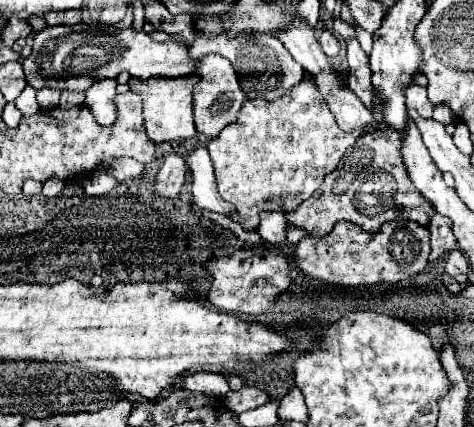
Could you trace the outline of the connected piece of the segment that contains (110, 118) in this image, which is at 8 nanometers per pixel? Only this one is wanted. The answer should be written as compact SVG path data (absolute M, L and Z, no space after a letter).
M101 79L85 91L85 105L91 109L97 123L101 125L115 123L115 103L113 103L117 95L115 87L117 87L115 79Z

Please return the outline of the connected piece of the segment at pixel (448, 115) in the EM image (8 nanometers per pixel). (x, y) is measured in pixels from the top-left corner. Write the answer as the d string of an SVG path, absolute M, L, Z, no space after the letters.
M439 104L434 108L433 119L439 121L439 123L443 123L443 125L448 125L454 123L455 116L449 109L447 109L447 106Z

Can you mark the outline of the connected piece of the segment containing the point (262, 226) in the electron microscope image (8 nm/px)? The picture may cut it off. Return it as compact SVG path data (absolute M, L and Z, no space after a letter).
M275 211L261 213L261 223L257 227L257 233L263 237L263 241L267 245L283 243L285 229L287 229L287 217L285 215L275 213Z

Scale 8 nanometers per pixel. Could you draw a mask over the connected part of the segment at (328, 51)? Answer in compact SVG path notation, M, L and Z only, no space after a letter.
M327 29L325 31L321 31L321 35L319 35L319 45L321 45L321 49L325 51L325 55L327 57L337 57L339 55L339 41L337 41L337 37L333 35L333 33L329 33Z

